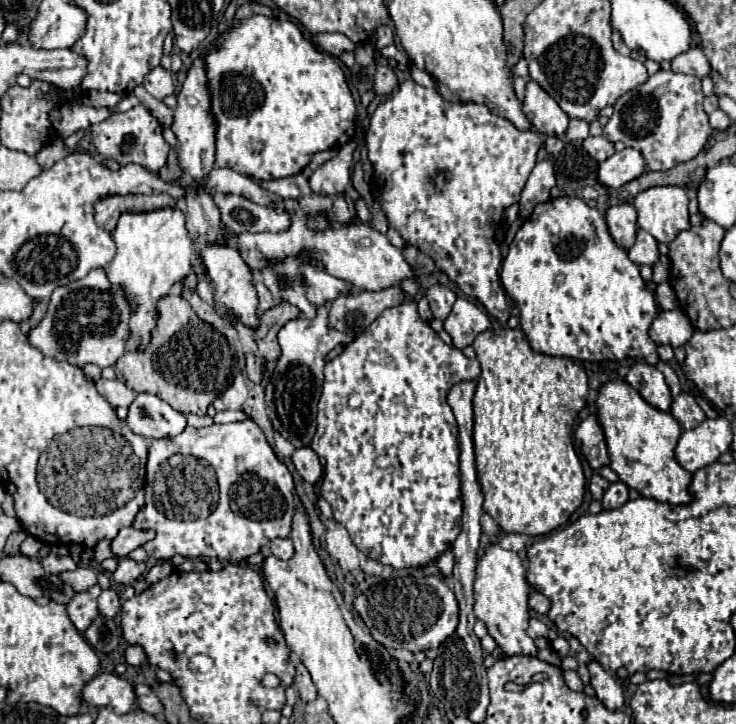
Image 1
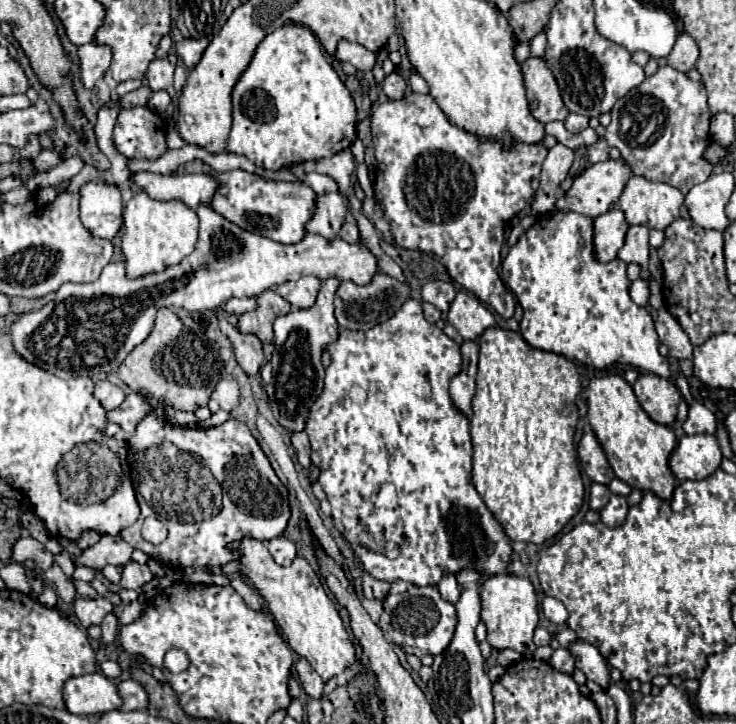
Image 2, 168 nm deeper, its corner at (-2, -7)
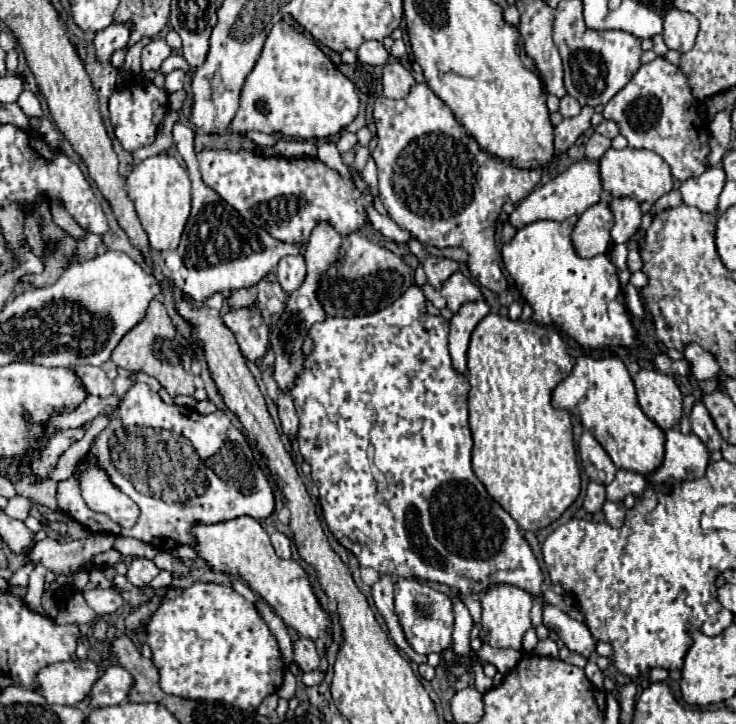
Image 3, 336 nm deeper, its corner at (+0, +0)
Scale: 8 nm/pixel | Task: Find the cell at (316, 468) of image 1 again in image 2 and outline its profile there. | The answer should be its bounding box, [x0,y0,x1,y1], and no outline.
[290,432,312,470]

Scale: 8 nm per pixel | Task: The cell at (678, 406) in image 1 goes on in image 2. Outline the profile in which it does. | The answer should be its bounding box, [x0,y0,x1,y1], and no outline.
[682,402,716,434]

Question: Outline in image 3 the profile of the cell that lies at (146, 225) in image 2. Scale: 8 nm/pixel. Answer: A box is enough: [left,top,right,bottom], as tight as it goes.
[126,155,190,251]

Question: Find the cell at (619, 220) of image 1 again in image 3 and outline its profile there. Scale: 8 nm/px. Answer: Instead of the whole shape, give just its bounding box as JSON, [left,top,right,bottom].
[572,201,614,259]

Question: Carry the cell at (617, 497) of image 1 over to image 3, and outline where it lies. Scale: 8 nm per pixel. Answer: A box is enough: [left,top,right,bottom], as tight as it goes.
[602,501,626,527]

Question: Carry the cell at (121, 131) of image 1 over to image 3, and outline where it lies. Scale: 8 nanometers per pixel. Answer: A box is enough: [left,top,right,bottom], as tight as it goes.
[110,81,168,151]

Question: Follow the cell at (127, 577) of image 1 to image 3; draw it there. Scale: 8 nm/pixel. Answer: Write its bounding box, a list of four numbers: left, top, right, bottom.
[126,559,160,587]

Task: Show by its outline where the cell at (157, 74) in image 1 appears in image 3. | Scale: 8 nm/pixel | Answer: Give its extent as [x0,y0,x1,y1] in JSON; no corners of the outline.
[142,39,172,71]

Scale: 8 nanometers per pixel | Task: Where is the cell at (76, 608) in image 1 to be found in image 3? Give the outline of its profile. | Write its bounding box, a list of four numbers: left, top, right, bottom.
[86,587,122,615]

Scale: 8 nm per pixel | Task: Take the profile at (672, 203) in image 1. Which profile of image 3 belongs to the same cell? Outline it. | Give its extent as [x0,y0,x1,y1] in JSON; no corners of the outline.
[600,147,674,203]

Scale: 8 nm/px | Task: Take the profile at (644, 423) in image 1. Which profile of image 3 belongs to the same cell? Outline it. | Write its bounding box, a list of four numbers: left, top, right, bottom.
[552,355,664,473]

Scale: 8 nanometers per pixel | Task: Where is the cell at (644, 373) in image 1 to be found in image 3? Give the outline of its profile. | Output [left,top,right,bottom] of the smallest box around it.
[634,369,682,431]

